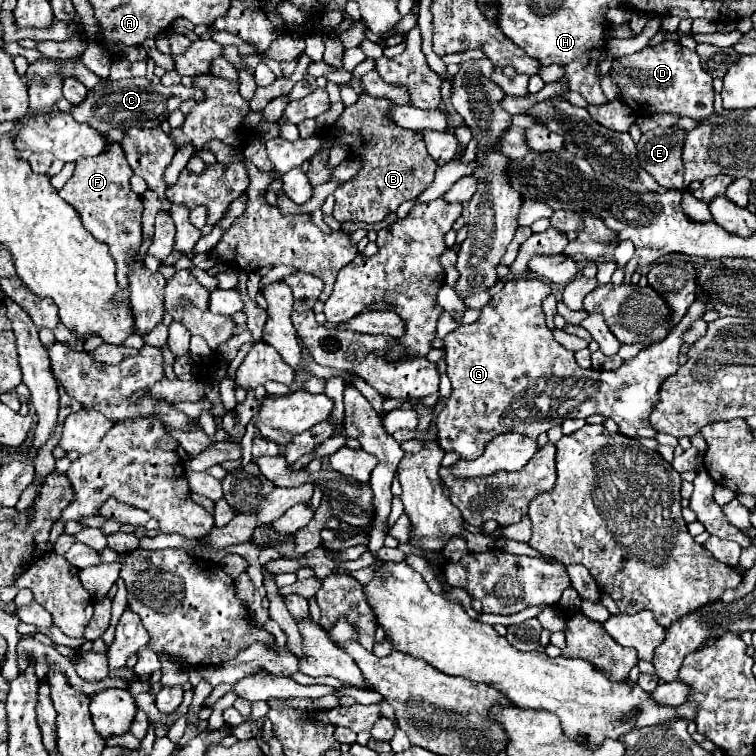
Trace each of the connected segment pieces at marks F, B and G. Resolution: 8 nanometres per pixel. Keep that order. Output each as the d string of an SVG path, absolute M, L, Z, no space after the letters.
M112 142L104 156L80 158L76 162L76 170L74 170L72 178L60 190L60 196L80 214L84 226L94 234L94 238L110 246L110 254L118 266L120 290L124 290L124 294L130 294L126 272L132 266L128 260L136 254L136 250L142 244L140 216L142 216L144 208L142 208L140 196L130 190L130 176L132 174L134 172L128 166L128 160L124 158L120 144Z
M362 94L354 106L348 106L344 110L336 128L328 134L326 138L328 150L324 150L324 156L312 158L310 162L310 170L306 174L310 184L318 186L332 178L334 170L328 168L326 162L328 162L330 148L334 146L334 140L340 140L344 146L350 148L352 154L364 160L364 166L358 172L358 176L338 186L334 192L336 202L334 202L332 216L340 224L342 222L366 222L366 224L380 222L390 212L396 212L396 208L402 202L420 196L434 180L434 172L438 166L426 152L422 138L416 132L400 130L398 126L392 126L392 122L388 122L388 110L386 110L388 106L392 106L392 102L386 98L374 98L374 96Z
M524 276L508 280L492 302L482 308L478 322L470 326L460 324L446 334L444 348L452 396L436 418L438 442L444 452L456 452L464 460L476 460L494 436L518 432L538 438L568 418L588 418L592 414L612 418L624 436L656 436L648 414L658 402L660 382L678 370L680 338L706 312L704 300L696 300L682 322L660 344L644 348L636 358L626 360L620 370L606 372L580 368L574 352L554 340L540 308L548 294L550 284L538 278Z

